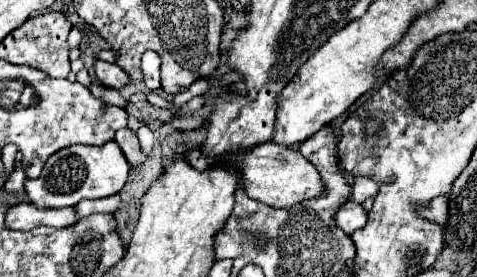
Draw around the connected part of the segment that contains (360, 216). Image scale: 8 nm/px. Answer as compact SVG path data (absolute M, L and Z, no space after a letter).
M349 199L349 201L337 211L335 221L337 221L337 225L339 225L347 235L351 235L353 231L365 227L365 223L367 223L367 211L363 209L361 203L355 203L355 201Z

